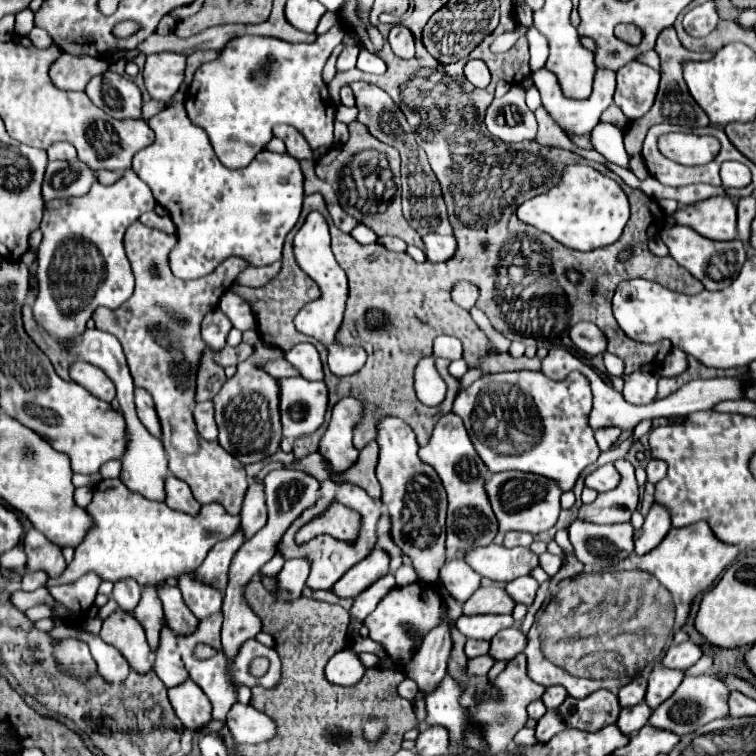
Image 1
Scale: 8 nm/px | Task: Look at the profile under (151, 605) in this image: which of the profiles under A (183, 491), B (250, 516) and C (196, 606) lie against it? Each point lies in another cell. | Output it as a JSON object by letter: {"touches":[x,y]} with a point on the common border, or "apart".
{"A":"apart","B":"apart","C":"apart"}

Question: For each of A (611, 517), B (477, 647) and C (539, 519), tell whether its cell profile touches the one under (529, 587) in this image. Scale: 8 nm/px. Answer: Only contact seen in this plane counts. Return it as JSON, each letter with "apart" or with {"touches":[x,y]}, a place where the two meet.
{"A":"apart","B":"apart","C":"apart"}

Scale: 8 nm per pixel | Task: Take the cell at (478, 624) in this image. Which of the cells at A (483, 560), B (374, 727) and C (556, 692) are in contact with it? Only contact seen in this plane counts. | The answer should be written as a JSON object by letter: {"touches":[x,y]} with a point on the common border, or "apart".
{"A":"apart","B":"apart","C":"apart"}

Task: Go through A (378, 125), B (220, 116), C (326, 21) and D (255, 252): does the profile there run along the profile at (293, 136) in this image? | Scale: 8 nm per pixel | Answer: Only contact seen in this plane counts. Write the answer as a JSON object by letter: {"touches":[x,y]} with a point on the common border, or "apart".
{"A":"apart","B":{"touches":[297,131]},"C":"apart","D":{"touches":[292,156]}}

